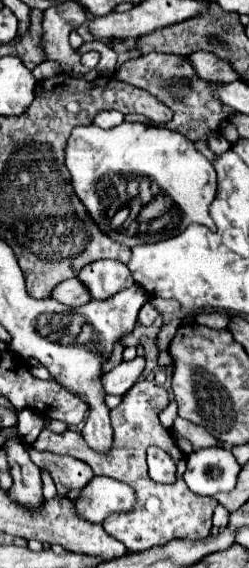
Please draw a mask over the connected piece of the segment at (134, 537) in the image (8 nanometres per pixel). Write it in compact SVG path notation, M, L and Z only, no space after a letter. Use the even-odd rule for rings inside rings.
M139 381L123 395L123 403L119 407L111 409L113 447L107 453L99 453L99 451L89 449L83 435L77 431L71 431L71 429L67 429L63 433L53 433L49 429L43 429L39 439L33 443L33 447L37 451L49 451L55 455L67 453L67 455L87 463L93 469L93 475L111 477L111 479L117 479L117 481L133 487L135 497L137 497L137 503L133 505L133 509L127 513L109 515L103 521L105 531L109 531L109 535L113 535L117 541L125 543L125 547L129 551L145 551L145 549L151 549L155 545L167 545L171 539L197 541L197 539L203 539L211 533L211 517L213 517L217 503L213 503L213 497L195 495L187 487L187 483L183 481L187 457L181 455L181 451L177 451L169 431L159 423L159 417L157 417L159 411L163 411L167 405L169 405L169 395L163 387L159 387L151 381ZM149 445L163 447L175 459L177 483L161 485L161 483L155 483L147 475L145 449Z

